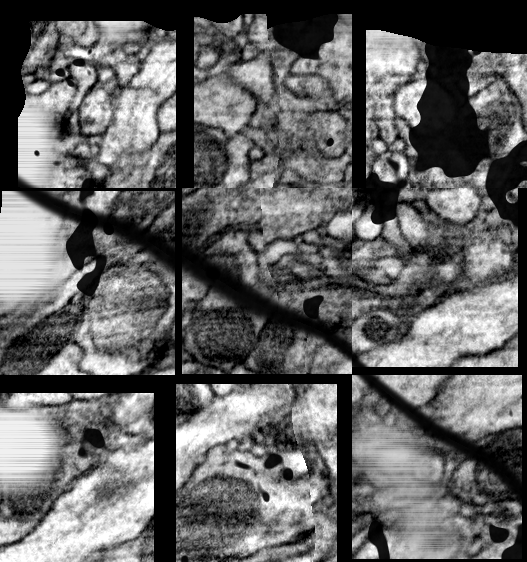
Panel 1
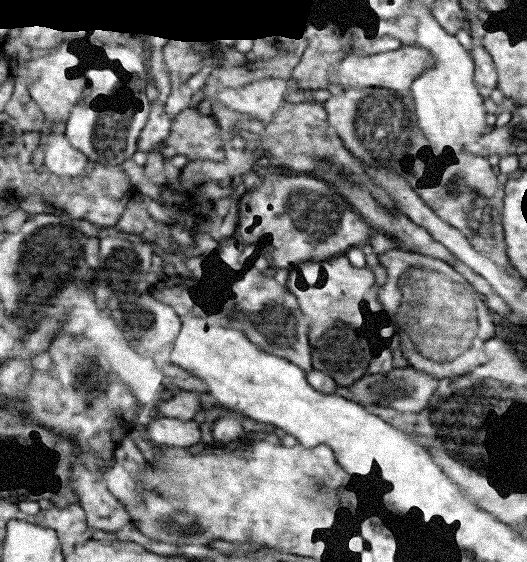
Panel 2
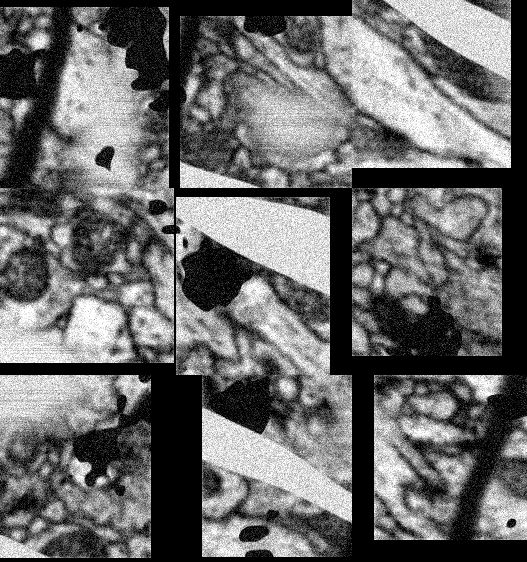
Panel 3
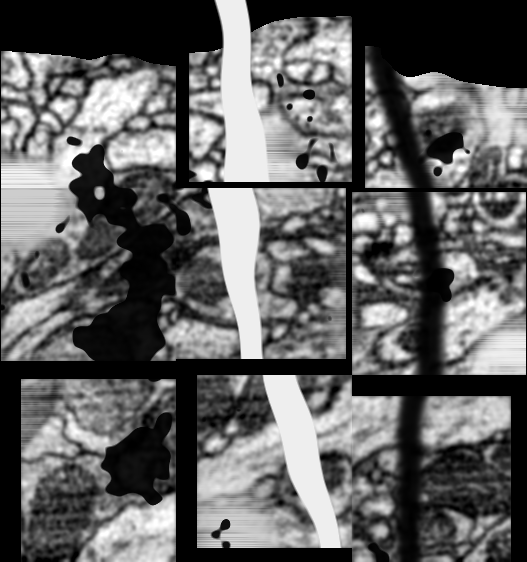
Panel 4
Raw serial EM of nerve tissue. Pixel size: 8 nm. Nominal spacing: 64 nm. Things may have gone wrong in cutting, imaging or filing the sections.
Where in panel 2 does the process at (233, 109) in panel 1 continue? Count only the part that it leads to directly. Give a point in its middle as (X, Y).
(395, 71)

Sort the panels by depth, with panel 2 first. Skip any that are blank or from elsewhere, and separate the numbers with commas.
2, 3, 4, 1

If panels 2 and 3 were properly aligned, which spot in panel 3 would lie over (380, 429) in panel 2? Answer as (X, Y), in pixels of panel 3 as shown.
(368, 36)

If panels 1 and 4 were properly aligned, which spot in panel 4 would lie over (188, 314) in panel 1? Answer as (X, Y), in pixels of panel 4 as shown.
(163, 403)

